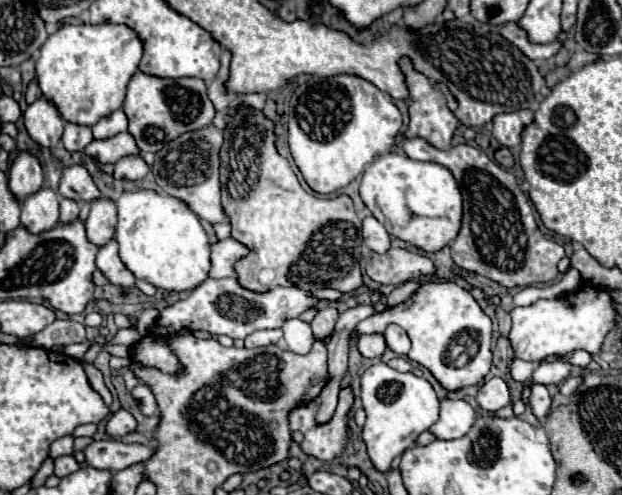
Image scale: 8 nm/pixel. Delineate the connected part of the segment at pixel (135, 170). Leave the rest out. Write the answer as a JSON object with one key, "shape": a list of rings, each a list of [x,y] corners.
{"shape":[[[125,156],[115,164],[115,178],[117,180],[141,180],[149,172],[149,166],[141,156]]]}

